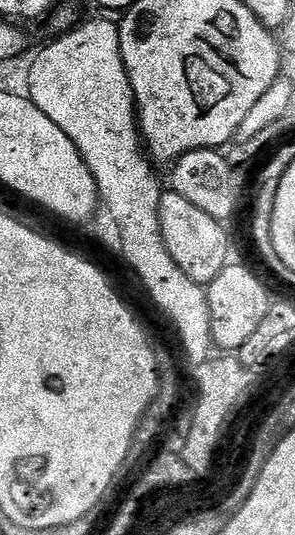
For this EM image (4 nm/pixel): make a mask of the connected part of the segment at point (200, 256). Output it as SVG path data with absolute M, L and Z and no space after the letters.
M166 192L159 197L158 211L160 212L160 232L164 236L164 244L176 260L176 264L193 282L208 284L220 276L227 266L230 254L230 238L226 235L227 227L217 222L208 212L200 212L196 204L184 200L184 196Z

